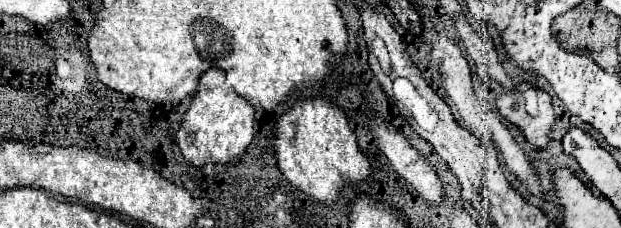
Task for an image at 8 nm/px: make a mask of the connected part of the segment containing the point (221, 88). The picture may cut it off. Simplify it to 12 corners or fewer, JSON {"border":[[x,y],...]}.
{"border":[[221,69],[199,77],[177,143],[197,167],[249,147],[253,107]]}

